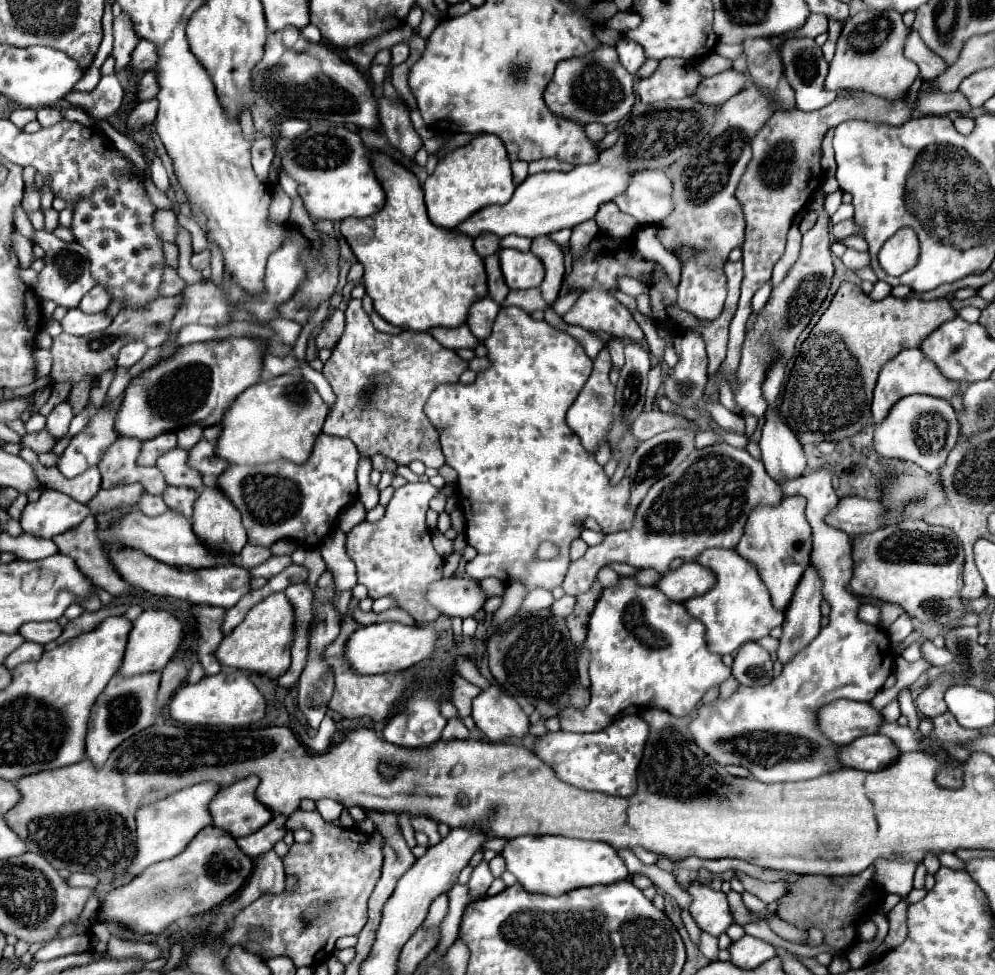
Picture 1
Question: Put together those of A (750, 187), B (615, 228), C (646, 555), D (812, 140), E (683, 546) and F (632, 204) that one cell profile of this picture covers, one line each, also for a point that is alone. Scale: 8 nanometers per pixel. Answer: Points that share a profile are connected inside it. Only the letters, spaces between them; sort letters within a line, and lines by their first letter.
A D
B
C E
F

